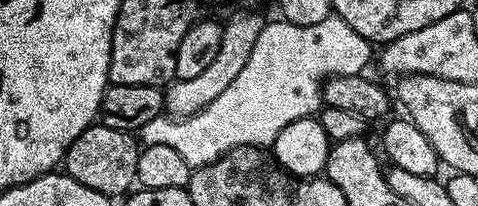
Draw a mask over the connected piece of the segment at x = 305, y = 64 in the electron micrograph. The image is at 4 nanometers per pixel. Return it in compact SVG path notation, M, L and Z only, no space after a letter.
M328 17L314 26L298 26L276 18L273 24L265 23L262 34L258 34L246 68L210 106L193 116L173 118L165 114L146 122L138 133L139 143L170 146L194 170L238 146L270 146L290 122L311 117L321 107L325 80L332 76L361 75L371 56L373 59L371 41L362 38L340 17Z

